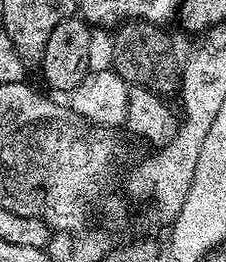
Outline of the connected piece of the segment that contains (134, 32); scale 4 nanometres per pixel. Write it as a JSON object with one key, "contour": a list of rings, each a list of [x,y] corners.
{"contour":[[[141,21],[121,24],[114,39],[112,70],[133,86],[146,87],[163,97],[177,96],[182,85],[182,63],[166,30],[165,26]]]}

